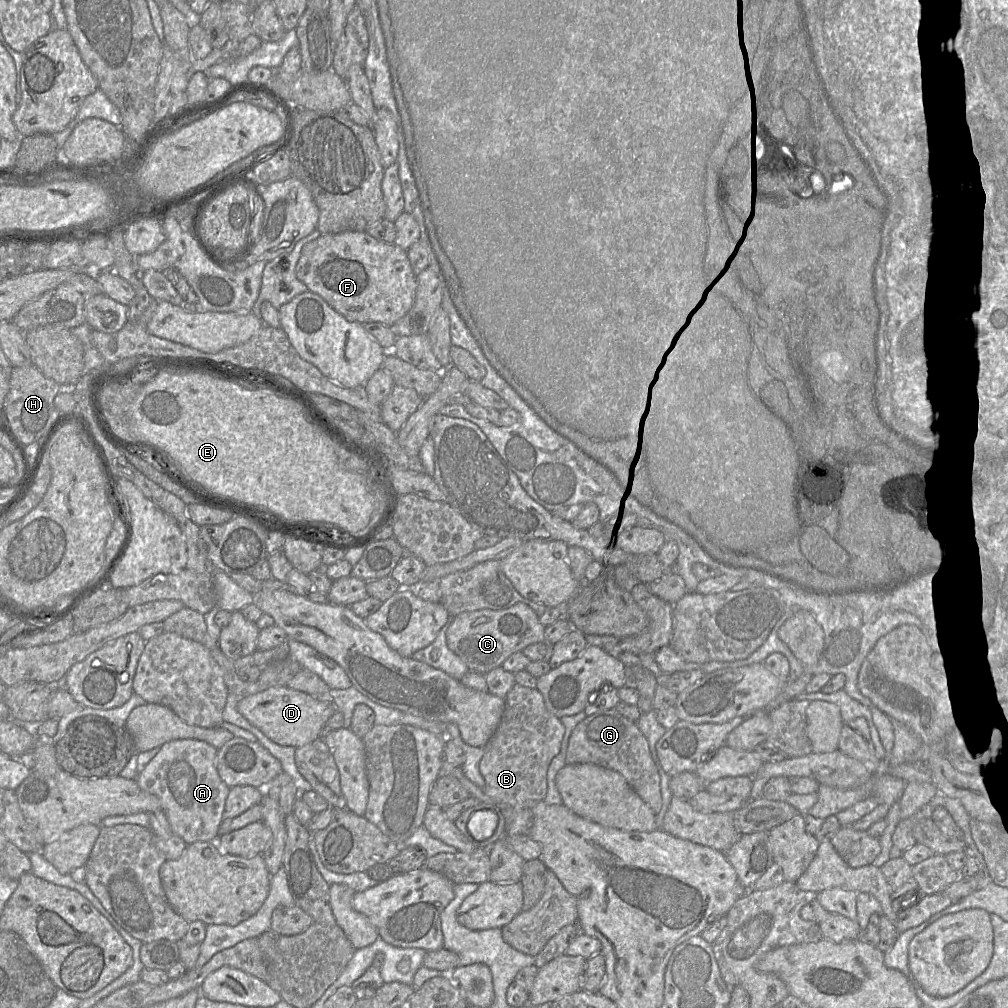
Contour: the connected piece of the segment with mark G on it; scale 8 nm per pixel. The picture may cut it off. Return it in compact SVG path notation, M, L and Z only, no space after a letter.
M615 708L587 716L573 729L566 752L566 764L595 764L619 772L632 789L658 814L662 808L660 775L650 753L649 744L636 722L621 715Z

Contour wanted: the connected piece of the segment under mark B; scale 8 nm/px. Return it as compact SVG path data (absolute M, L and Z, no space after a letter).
M515 683L505 697L501 722L484 746L484 754L479 763L480 773L485 780L485 794L497 804L512 807L531 807L534 803L543 801L548 790L547 770L552 759L560 752L564 733L561 720L548 711L540 691Z

